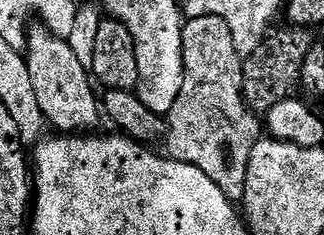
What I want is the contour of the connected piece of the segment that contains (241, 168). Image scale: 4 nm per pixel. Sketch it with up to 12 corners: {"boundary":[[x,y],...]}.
{"boundary":[[219,16],[182,25],[168,157],[237,204],[263,122]]}

